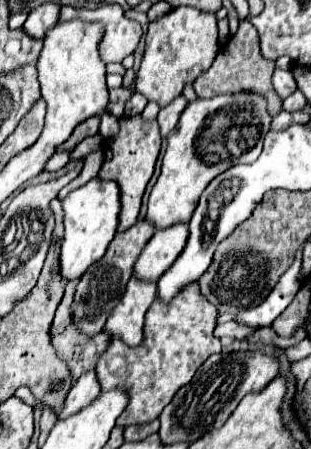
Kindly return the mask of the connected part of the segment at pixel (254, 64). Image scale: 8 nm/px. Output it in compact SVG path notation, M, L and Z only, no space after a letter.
M240 21L238 33L220 49L212 67L194 81L194 91L200 99L214 97L214 95L232 95L242 91L258 93L268 101L268 113L276 117L282 111L282 99L276 95L272 87L272 81L270 81L272 73L274 73L274 61L268 61L266 57L262 57L256 29L250 25L250 21Z

